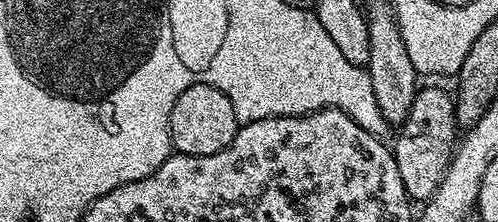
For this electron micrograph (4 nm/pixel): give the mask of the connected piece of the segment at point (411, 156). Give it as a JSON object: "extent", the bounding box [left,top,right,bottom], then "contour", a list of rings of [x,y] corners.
{"extent":[392,82,460,202],"contour":[[[430,82],[427,88],[426,85],[419,87],[412,102],[412,110],[408,110],[408,118],[397,129],[398,141],[392,144],[396,170],[400,170],[400,178],[404,182],[406,192],[414,202],[429,200],[440,186],[454,156],[456,137],[460,132],[460,125],[454,113],[455,97],[451,93],[449,96],[444,89],[437,88],[434,84],[437,83]]]}

